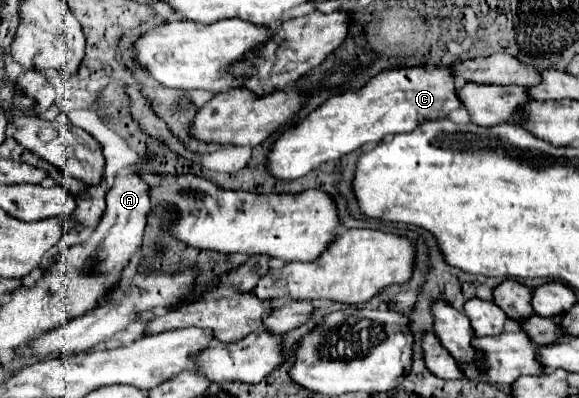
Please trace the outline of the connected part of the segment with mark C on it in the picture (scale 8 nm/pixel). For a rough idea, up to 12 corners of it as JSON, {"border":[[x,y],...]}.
{"border":[[390,68],[332,96],[270,150],[294,180],[462,108],[454,72]]}

